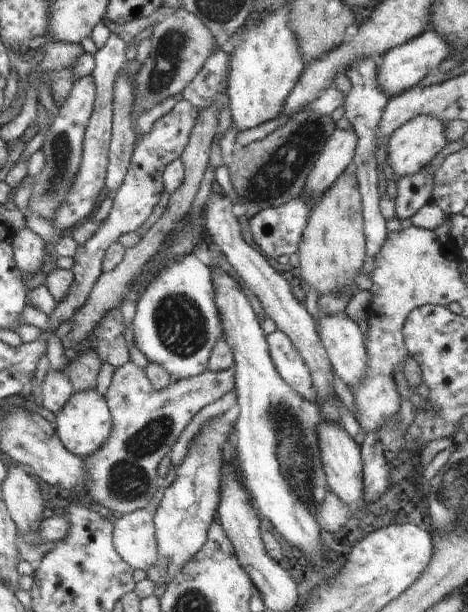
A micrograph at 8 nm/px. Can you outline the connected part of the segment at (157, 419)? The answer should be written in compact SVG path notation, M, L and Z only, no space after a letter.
M133 361L116 368L105 401L112 417L112 431L106 439L106 443L94 451L94 455L82 458L86 467L86 495L90 501L112 510L114 513L128 514L137 510L146 509L160 486L158 476L158 465L163 457L168 456L174 443L178 441L180 434L194 415L205 406L218 401L224 397L230 389L234 389L235 368L224 369L224 371L206 371L192 379L182 379L178 383L171 383L164 391L156 391L144 370Z

